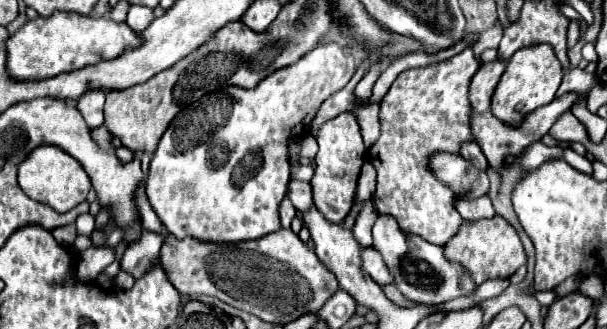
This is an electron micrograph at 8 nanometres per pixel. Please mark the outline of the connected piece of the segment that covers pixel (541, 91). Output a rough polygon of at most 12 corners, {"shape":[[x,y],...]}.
{"shape":[[549,44],[519,48],[491,112],[517,126],[555,98],[561,62]]}

